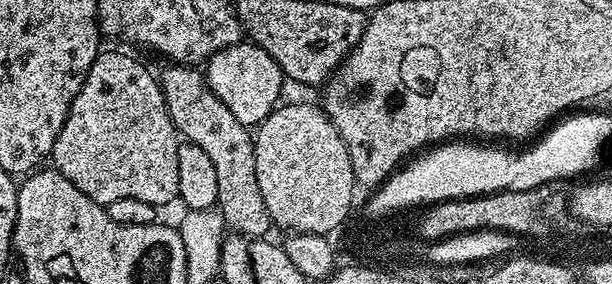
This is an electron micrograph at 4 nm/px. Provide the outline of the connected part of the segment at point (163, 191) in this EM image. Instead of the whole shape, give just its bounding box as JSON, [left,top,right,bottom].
[52,49,180,208]

